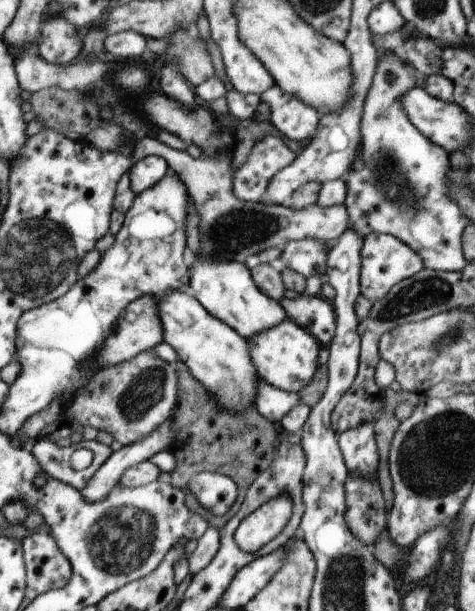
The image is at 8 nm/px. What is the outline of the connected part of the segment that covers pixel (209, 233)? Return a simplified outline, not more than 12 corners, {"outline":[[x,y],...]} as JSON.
{"outline":[[147,135],[199,217],[199,257],[235,261],[291,240],[337,241],[343,204],[239,201],[231,149],[193,159]]}

